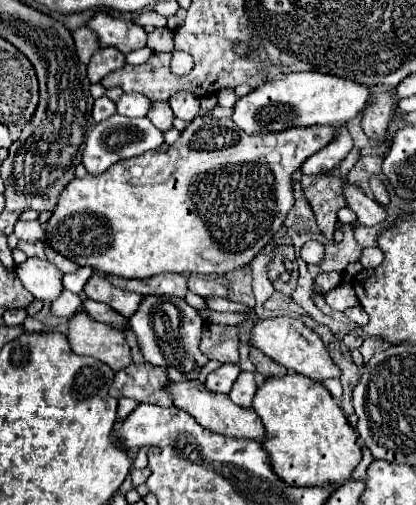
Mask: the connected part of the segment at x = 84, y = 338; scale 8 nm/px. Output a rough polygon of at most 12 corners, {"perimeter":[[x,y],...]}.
{"perimeter":[[86,311],[70,317],[66,337],[76,355],[114,371],[132,363],[124,333]]}

